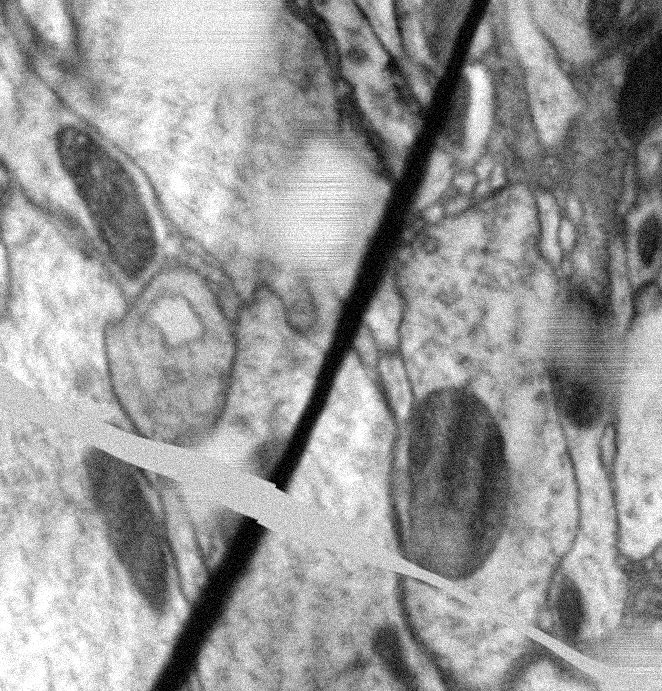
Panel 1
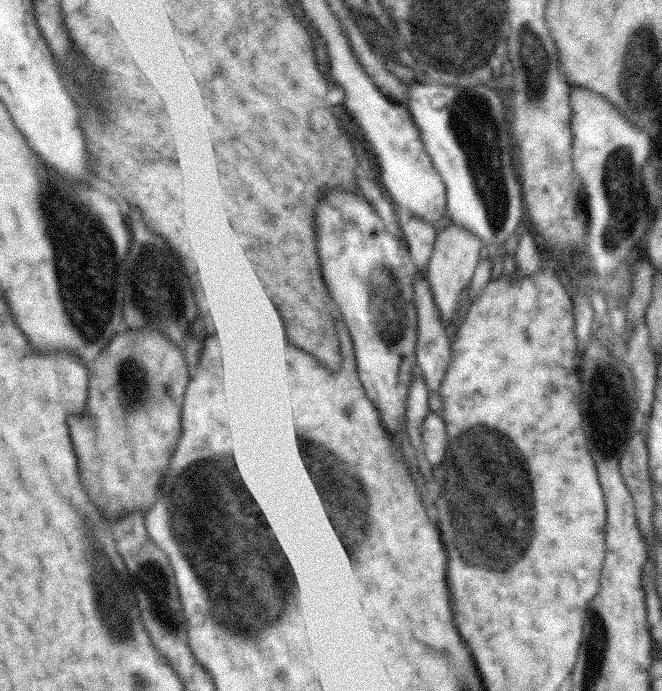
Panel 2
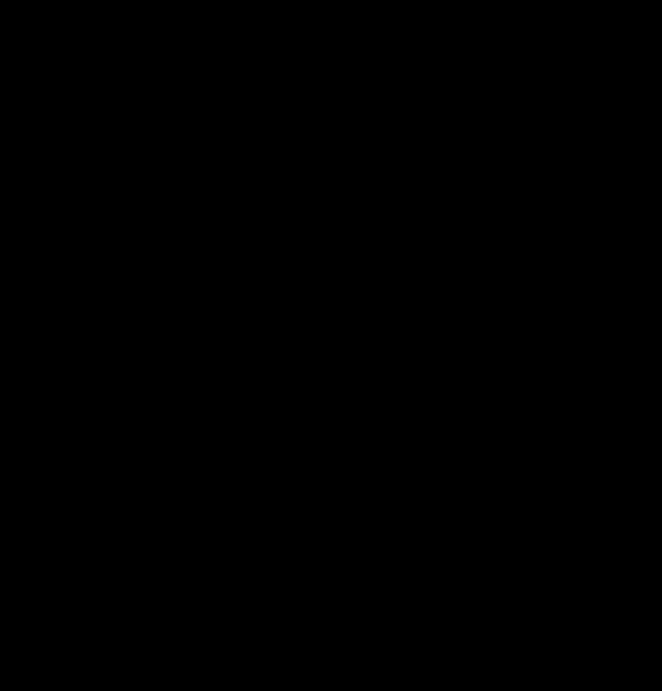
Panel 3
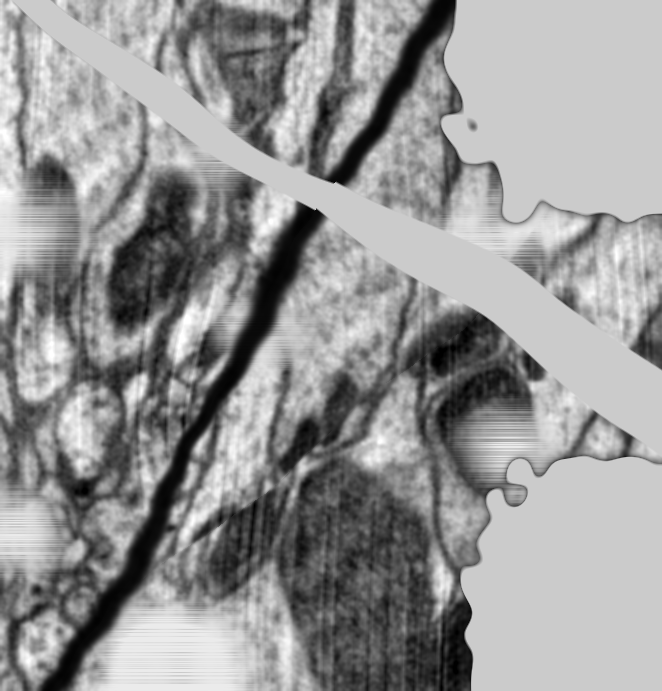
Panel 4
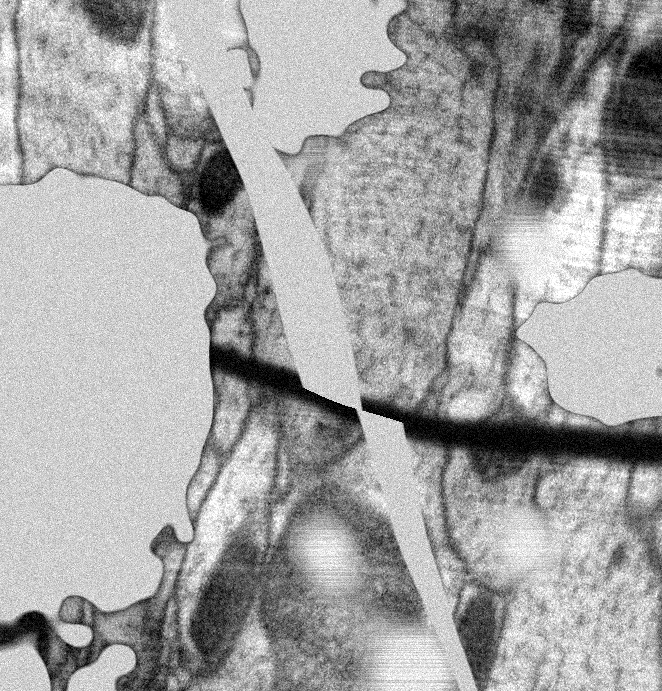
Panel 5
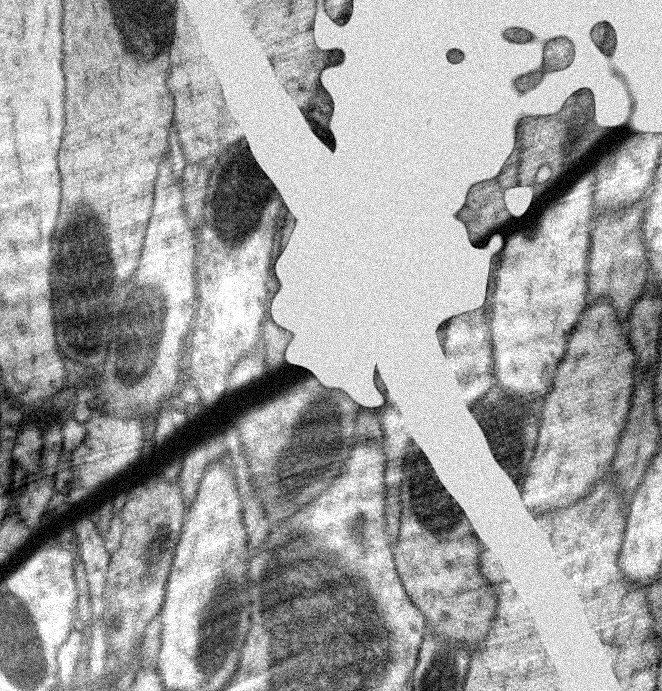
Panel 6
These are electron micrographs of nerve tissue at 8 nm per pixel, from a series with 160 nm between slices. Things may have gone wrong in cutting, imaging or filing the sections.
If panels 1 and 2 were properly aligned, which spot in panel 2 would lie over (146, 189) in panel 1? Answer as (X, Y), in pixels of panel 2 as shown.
(108, 214)

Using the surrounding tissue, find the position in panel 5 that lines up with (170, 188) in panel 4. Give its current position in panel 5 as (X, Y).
(146, 178)

